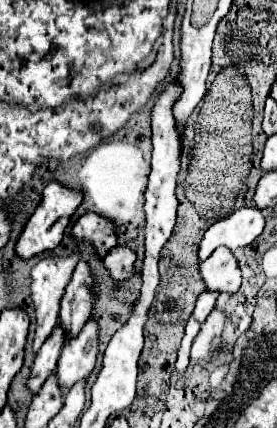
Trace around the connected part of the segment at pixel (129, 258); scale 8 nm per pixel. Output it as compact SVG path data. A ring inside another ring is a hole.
M117 245L105 255L105 267L115 281L123 281L123 279L131 277L133 263L135 263L135 251L129 247Z

